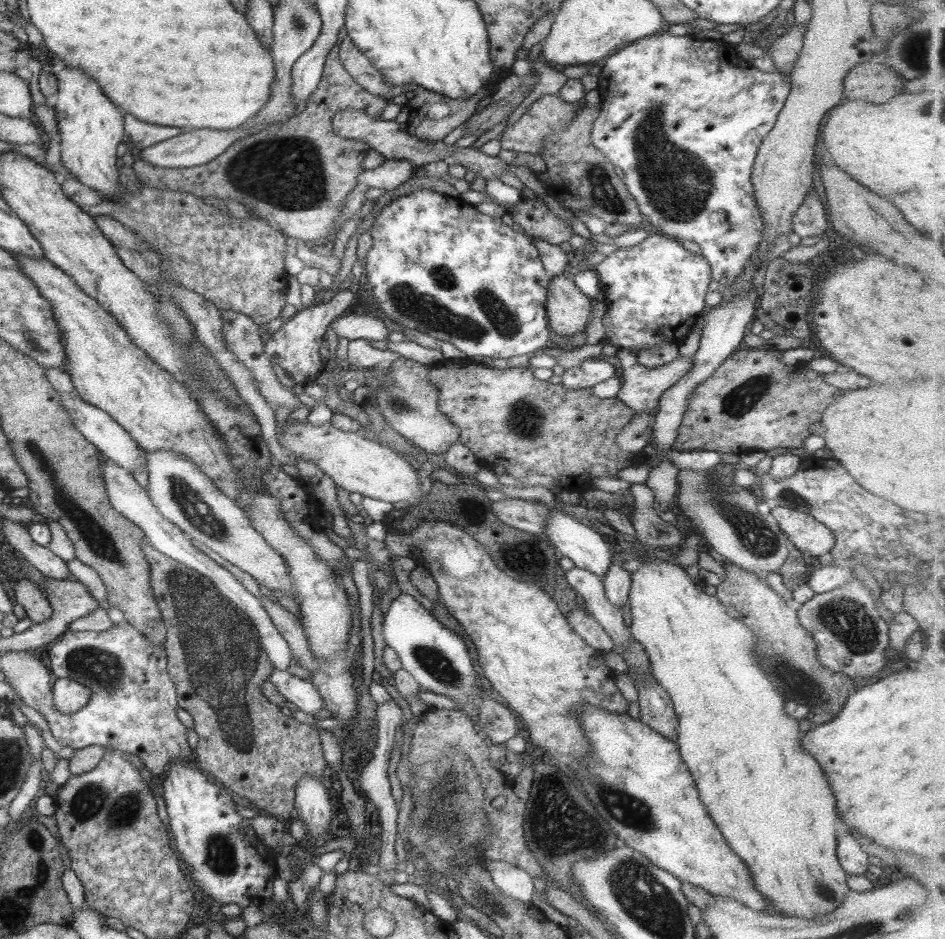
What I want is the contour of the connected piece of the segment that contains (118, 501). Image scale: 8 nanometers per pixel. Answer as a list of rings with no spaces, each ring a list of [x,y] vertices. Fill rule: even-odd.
[[[99,452],[99,455],[100,475],[103,479],[103,486],[106,490],[108,503],[111,505],[111,508],[123,516],[123,518],[126,518],[129,522],[138,526],[142,530],[144,538],[154,550],[184,564],[186,567],[202,574],[207,580],[210,580],[225,598],[229,599],[235,607],[240,609],[244,615],[249,618],[253,629],[257,633],[263,654],[268,658],[272,668],[286,670],[292,659],[290,648],[286,640],[273,626],[269,615],[261,606],[258,597],[254,597],[246,591],[243,585],[241,585],[231,573],[221,567],[221,565],[215,563],[215,561],[207,557],[207,555],[194,548],[189,540],[189,536],[186,535],[184,531],[179,530],[174,524],[165,520],[165,518],[159,514],[159,511],[151,504],[148,494],[139,486],[139,483],[129,474],[128,470],[117,466],[117,464],[103,453]]]

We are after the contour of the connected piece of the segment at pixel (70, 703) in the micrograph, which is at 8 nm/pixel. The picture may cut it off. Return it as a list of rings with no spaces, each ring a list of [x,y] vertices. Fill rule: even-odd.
[[[68,678],[52,679],[52,705],[61,714],[77,712],[89,700],[89,689]]]

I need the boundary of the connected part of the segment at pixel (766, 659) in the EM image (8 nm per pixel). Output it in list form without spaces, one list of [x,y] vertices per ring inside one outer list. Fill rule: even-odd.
[[[720,558],[725,578],[716,586],[717,600],[737,611],[736,620],[746,626],[754,636],[756,663],[760,671],[772,683],[781,698],[804,704],[808,713],[804,716],[813,725],[829,722],[853,693],[853,682],[845,674],[831,672],[816,659],[811,635],[798,623],[796,611],[787,607],[784,598],[777,594],[762,575],[752,574],[740,566]]]

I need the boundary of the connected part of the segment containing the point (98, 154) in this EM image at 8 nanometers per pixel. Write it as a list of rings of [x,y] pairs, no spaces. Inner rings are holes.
[[[68,67],[55,74],[58,91],[51,101],[59,135],[60,161],[63,168],[87,188],[110,196],[120,190],[115,147],[123,140],[123,112],[100,91],[85,73]]]

